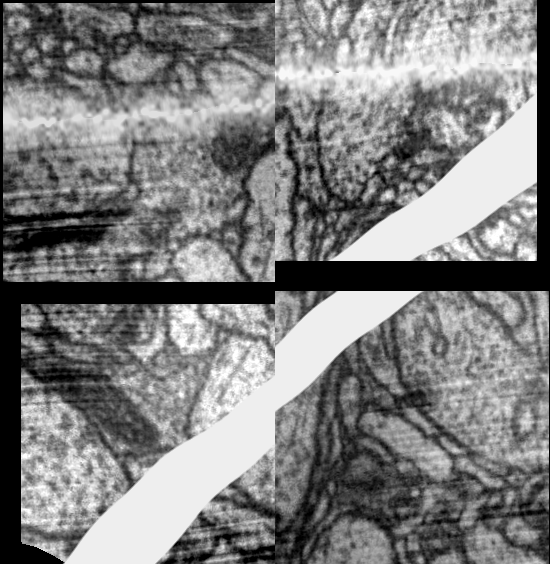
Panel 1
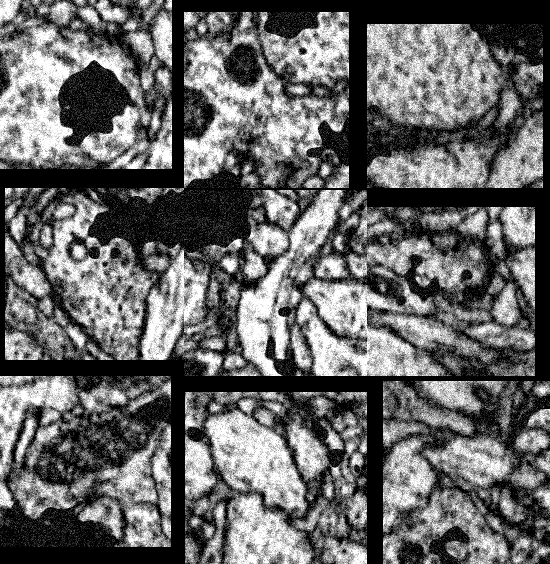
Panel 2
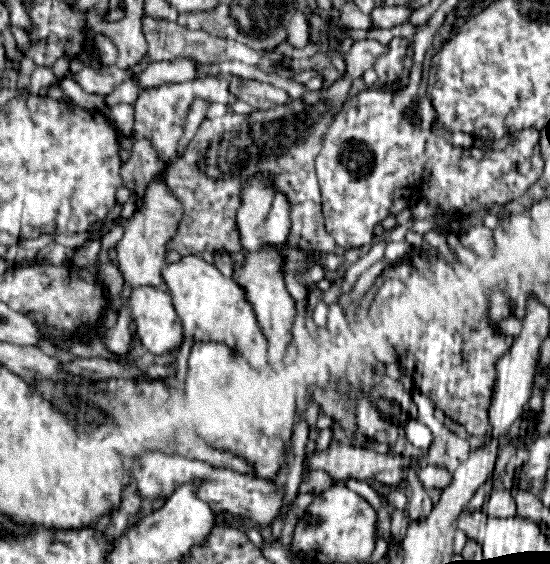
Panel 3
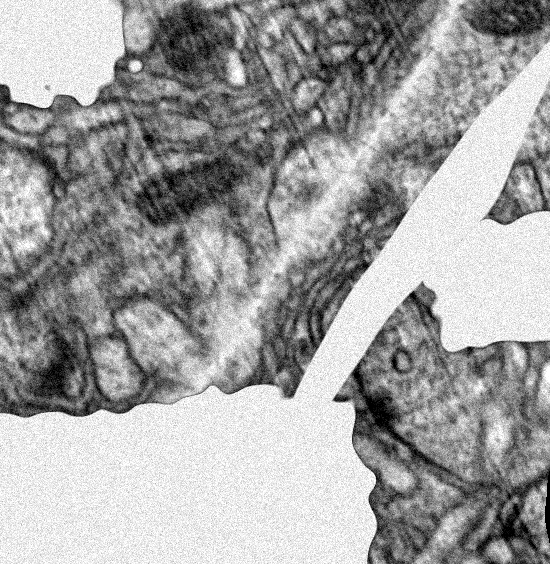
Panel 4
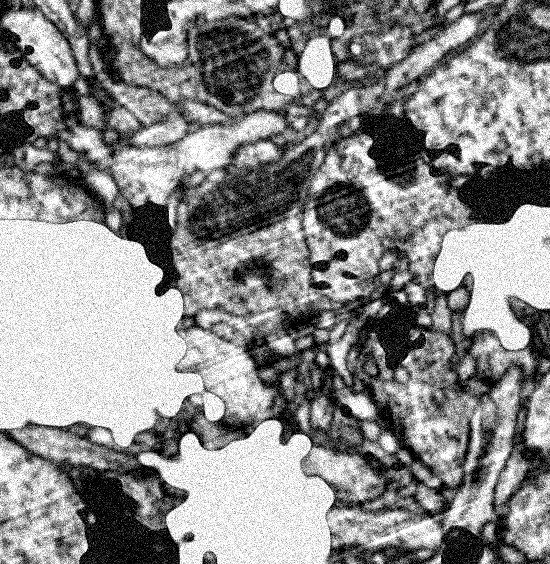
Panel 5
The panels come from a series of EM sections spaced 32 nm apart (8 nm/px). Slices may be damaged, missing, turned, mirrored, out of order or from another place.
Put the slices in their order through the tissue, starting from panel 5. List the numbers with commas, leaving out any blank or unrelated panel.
5, 2, 3, 4, 1

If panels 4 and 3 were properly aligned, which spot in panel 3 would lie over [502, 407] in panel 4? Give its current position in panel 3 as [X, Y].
[520, 364]

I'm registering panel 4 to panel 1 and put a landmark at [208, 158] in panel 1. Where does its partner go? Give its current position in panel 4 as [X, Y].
[133, 211]

